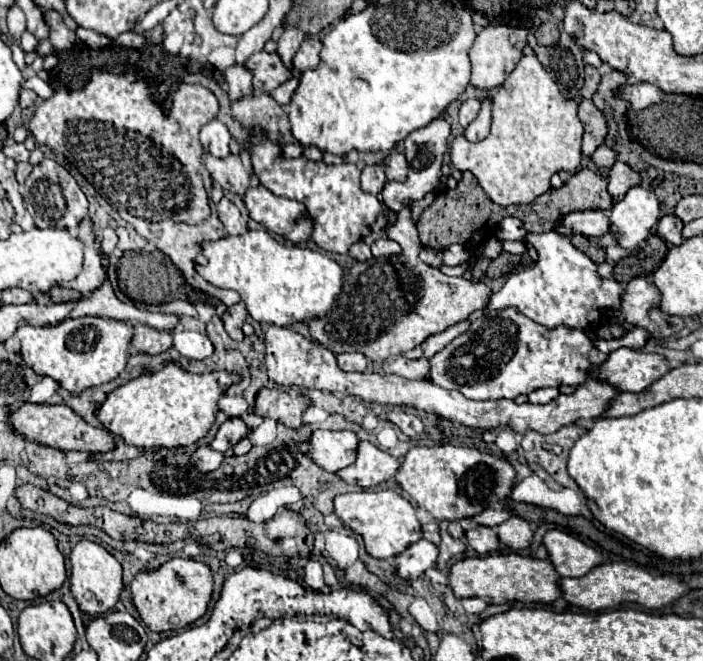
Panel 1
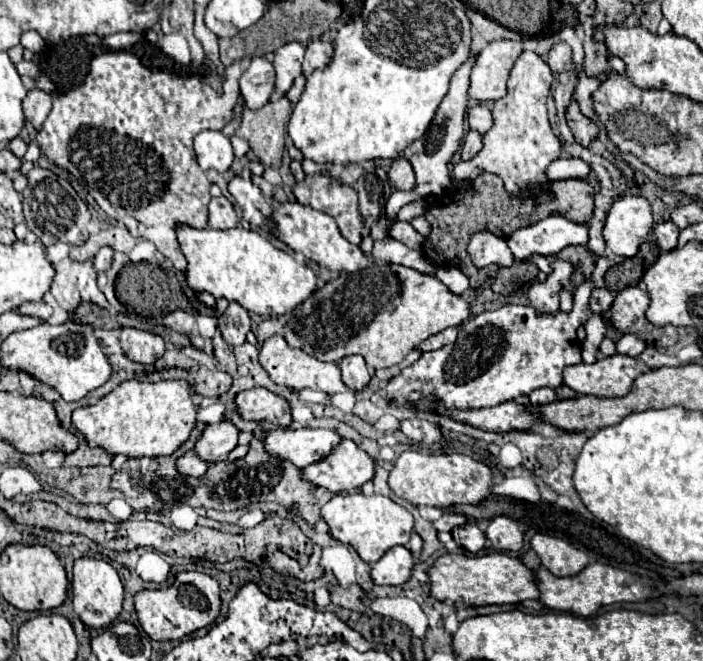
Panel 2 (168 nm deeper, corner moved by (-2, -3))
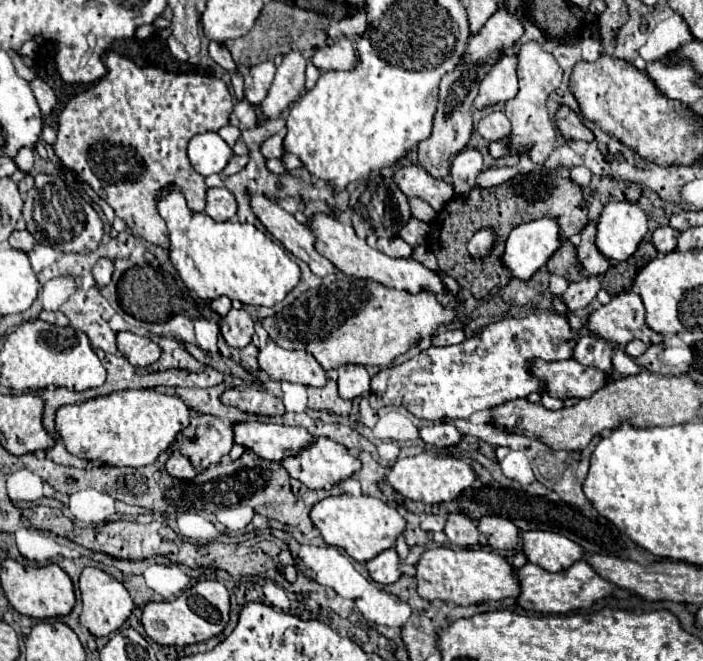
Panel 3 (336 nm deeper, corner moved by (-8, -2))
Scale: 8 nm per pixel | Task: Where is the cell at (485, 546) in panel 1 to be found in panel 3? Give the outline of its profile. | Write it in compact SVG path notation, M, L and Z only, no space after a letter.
M462 513L448 515L444 533L448 535L450 543L458 545L458 547L474 547L474 545L480 543L478 525L470 517L466 517Z

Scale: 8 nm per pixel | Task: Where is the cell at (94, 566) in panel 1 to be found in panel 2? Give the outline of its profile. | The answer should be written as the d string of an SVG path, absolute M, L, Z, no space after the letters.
M78 558L74 562L74 578L72 578L72 602L74 612L88 628L104 628L112 624L118 614L122 612L122 582L118 578L118 572L100 558Z

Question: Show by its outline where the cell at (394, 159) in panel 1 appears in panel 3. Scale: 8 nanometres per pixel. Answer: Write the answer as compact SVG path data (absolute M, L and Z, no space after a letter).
M420 165L400 167L394 173L394 181L406 197L424 199L434 211L440 211L454 197L454 189L450 183L430 177Z

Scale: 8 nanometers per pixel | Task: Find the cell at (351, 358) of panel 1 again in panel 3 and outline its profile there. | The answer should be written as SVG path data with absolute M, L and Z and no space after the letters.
M342 365L338 369L338 393L342 399L356 399L370 391L372 375L364 365Z

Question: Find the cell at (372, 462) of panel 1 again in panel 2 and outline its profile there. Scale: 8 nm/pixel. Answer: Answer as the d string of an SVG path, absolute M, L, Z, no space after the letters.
M342 438L326 458L302 468L300 474L312 486L326 488L334 494L350 492L374 478L374 460L352 440Z

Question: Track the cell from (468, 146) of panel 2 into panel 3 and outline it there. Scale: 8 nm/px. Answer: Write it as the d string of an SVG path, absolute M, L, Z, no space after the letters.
M478 149L460 151L450 167L450 177L456 195L466 195L474 187L476 175L482 171L482 153Z

